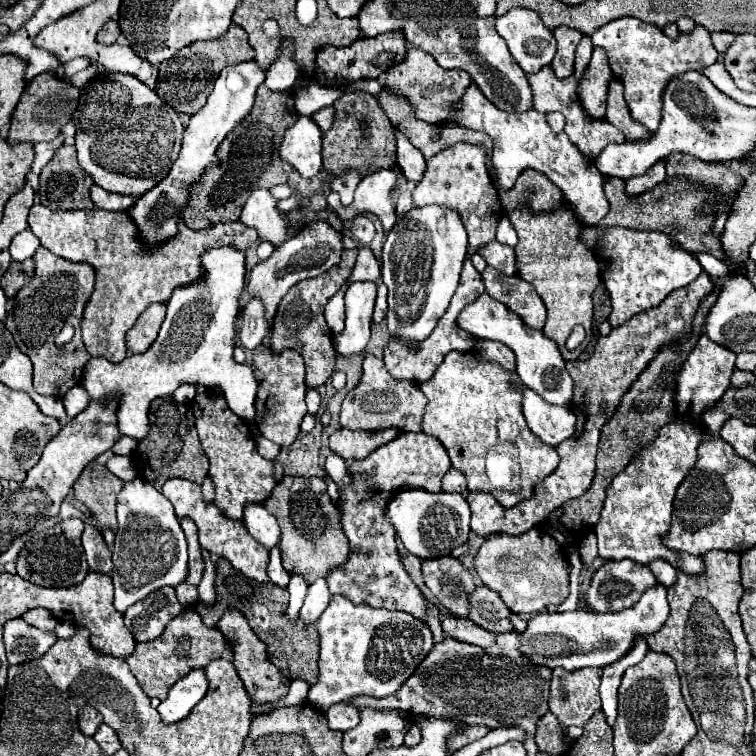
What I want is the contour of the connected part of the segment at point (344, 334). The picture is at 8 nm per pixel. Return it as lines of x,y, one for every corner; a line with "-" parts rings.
354,282
346,292
346,326
336,336
336,350
342,356
360,354
370,340
376,282

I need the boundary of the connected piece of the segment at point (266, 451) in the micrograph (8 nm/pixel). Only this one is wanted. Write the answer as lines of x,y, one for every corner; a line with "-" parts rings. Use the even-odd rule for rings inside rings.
263,436
255,437
258,453
267,460
274,460
280,453
281,447

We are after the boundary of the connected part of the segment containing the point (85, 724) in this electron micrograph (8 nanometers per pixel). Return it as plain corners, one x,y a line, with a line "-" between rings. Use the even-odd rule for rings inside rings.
84,706
84,708
80,708
78,724
80,724
82,734
94,736
94,732
98,730
98,726
102,724
102,714
96,708
92,708
92,706

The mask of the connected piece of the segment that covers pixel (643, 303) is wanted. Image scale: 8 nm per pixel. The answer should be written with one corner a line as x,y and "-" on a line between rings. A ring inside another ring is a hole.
604,228
598,236
598,248
596,248
596,260
600,264
600,278
608,290
610,296
610,326
622,326
632,316
658,306
672,290
688,286
700,276
700,264
696,258
692,258
690,252
684,252
684,248
672,250
668,246
672,238
668,234
660,232
642,232
632,228

